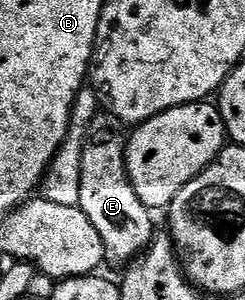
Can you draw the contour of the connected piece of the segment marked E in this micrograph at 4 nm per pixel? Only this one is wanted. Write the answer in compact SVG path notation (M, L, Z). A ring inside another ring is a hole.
M112 116L94 118L85 136L79 172L79 206L87 220L91 220L91 224L95 224L99 231L99 237L103 239L105 257L110 263L132 262L149 247L155 237L154 215L143 204L143 200L135 196L135 188L131 188L125 163L126 145L127 134L122 123Z

